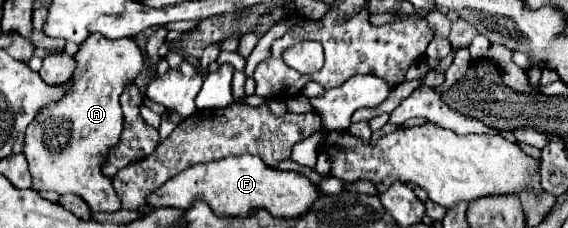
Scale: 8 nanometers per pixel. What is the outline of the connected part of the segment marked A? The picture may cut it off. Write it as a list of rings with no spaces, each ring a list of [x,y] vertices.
[[[92,33],[74,53],[76,69],[70,89],[62,99],[44,107],[28,125],[24,139],[24,155],[32,173],[34,191],[56,191],[58,195],[78,195],[92,211],[118,211],[120,201],[112,187],[112,179],[102,173],[110,149],[120,143],[124,115],[120,95],[148,67],[146,55],[134,39],[106,39]]]

